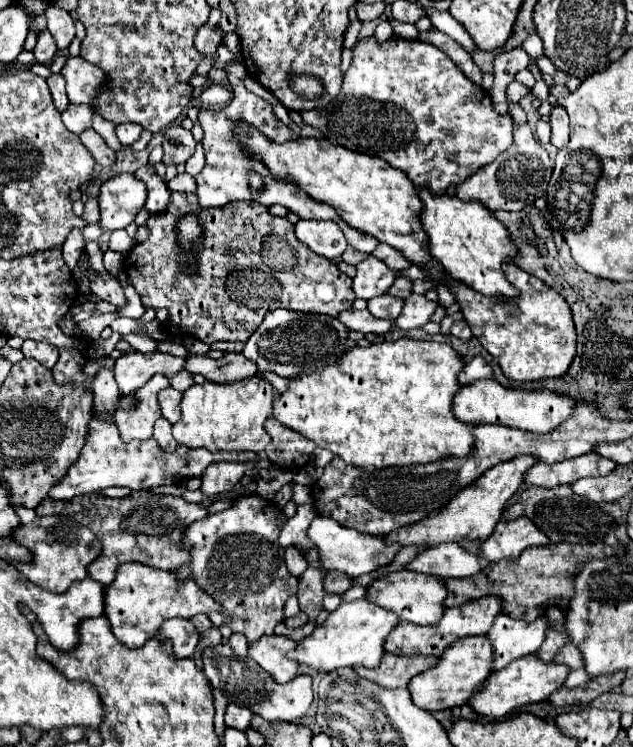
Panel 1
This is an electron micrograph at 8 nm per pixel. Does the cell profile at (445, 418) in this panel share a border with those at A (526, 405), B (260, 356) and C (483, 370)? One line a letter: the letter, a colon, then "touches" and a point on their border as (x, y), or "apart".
A: touches (453, 411)
B: touches (322, 368)
C: touches (460, 372)

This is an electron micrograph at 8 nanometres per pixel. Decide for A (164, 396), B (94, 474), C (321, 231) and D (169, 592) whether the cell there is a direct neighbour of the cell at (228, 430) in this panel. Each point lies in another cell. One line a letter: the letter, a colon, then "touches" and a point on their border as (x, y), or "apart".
A: touches (179, 408)
B: touches (218, 450)
C: apart
D: apart

